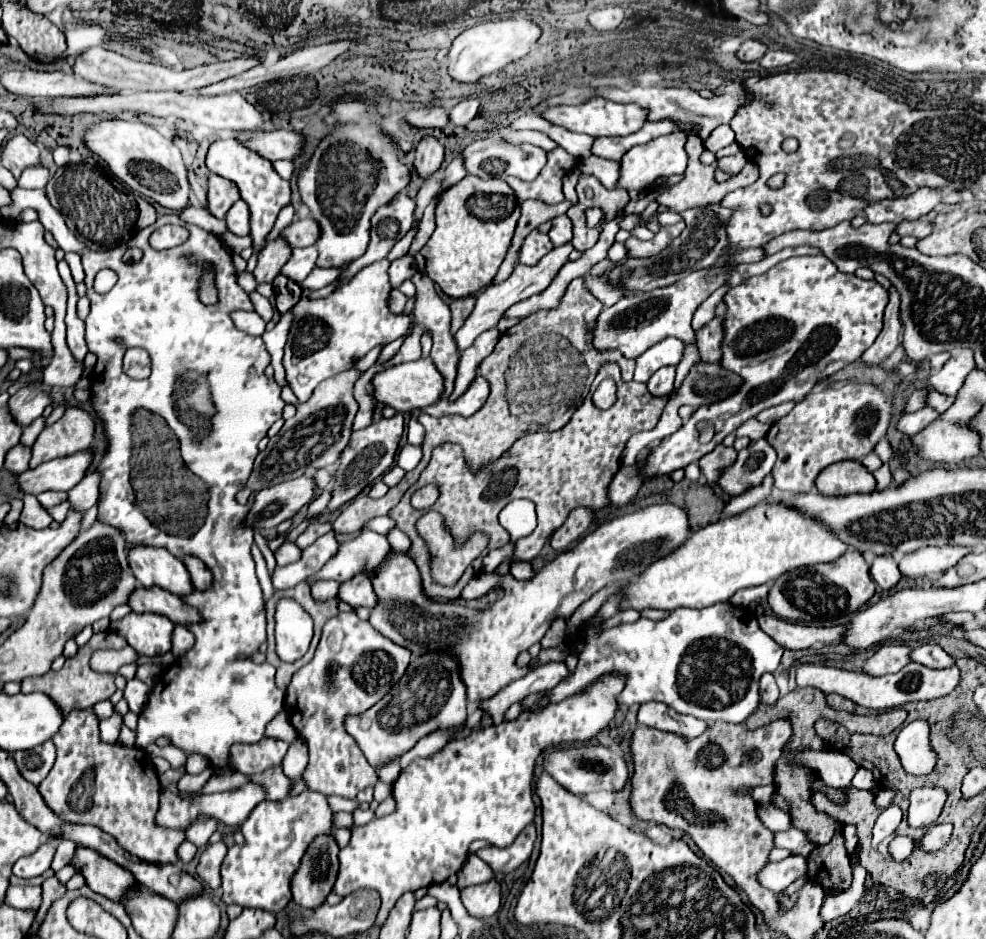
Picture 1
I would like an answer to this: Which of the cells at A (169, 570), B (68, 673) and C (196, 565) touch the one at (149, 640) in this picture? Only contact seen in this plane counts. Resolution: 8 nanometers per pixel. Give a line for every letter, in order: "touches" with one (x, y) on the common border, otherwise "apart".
A: apart
B: touches (119, 635)
C: apart

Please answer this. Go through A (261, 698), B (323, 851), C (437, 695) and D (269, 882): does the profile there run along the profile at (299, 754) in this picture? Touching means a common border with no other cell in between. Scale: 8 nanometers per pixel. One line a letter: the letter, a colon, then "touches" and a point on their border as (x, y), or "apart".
A: apart
B: apart
C: apart
D: touches (298, 794)

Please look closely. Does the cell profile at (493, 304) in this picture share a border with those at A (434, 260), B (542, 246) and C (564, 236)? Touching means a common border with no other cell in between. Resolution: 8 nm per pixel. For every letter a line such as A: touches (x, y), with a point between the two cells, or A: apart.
A: touches (483, 288)
B: touches (535, 262)
C: touches (562, 245)

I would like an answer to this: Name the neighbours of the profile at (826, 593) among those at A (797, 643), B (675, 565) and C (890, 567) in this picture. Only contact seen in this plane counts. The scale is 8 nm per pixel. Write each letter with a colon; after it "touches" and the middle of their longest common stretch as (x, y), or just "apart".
A: touches (791, 620)
B: touches (810, 565)
C: touches (872, 577)

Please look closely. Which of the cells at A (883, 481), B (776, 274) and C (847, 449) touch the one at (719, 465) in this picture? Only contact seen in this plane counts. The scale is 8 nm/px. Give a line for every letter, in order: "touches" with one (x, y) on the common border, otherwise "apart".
A: apart
B: touches (710, 451)
C: apart

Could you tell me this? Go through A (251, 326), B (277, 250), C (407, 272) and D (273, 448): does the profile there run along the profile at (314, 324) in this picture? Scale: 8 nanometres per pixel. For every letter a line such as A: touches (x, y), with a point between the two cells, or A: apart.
A: apart
B: apart
C: touches (388, 276)
D: touches (326, 379)

